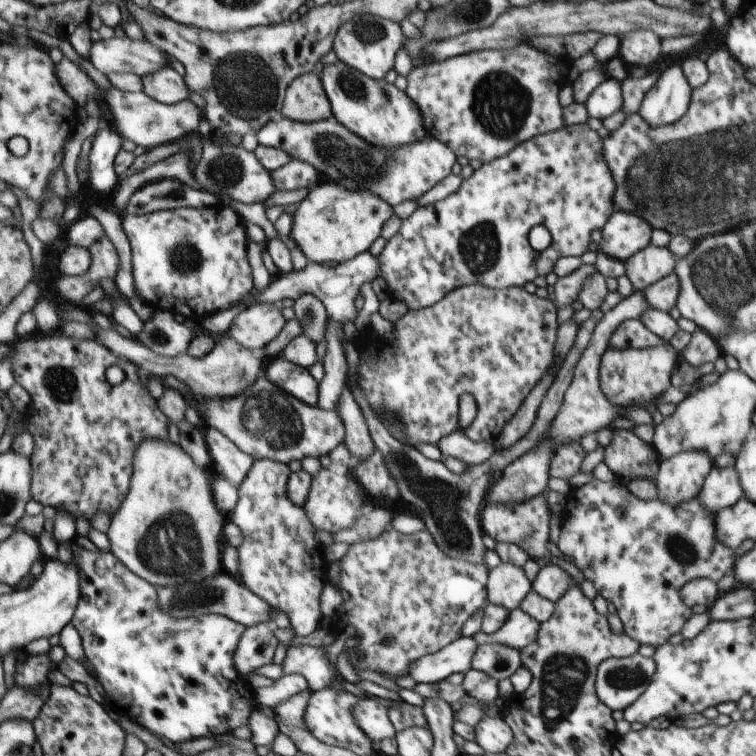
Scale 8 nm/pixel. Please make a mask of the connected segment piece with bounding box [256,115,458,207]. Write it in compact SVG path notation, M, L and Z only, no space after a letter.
M335 116L311 123L298 122L282 117L279 121L266 123L257 133L260 145L282 149L292 159L311 164L325 179L342 185L349 191L368 191L374 196L385 200L390 206L396 207L402 201L417 201L422 194L428 192L438 182L451 174L457 154L441 140L426 134L424 138L413 143L396 147L377 147L361 139L349 128L340 124Z

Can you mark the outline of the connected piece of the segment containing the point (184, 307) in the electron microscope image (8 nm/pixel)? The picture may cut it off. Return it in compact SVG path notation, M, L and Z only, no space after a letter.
M218 203L211 207L180 207L143 215L122 214L121 219L131 246L134 288L154 311L168 311L182 314L186 320L203 321L236 305L253 290L246 224L234 209Z

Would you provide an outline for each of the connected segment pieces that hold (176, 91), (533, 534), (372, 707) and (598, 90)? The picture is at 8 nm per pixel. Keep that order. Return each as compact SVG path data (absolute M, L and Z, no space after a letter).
M166 67L142 77L143 91L158 102L173 105L192 97L179 67Z
M544 492L523 503L485 506L480 513L480 517L484 534L492 537L496 543L518 545L534 560L550 556L550 549L547 546L549 543L548 523L551 518L551 512L547 507Z
M360 699L352 716L362 732L374 743L395 738L397 730L389 721L387 707L374 699Z
M608 76L592 91L585 105L589 116L598 120L620 111L623 105L621 82Z

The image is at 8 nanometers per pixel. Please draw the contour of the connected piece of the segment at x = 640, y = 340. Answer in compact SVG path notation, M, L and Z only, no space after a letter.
M640 319L625 320L616 329L609 342L609 347L617 349L635 348L645 349L665 343L656 333L646 328Z

